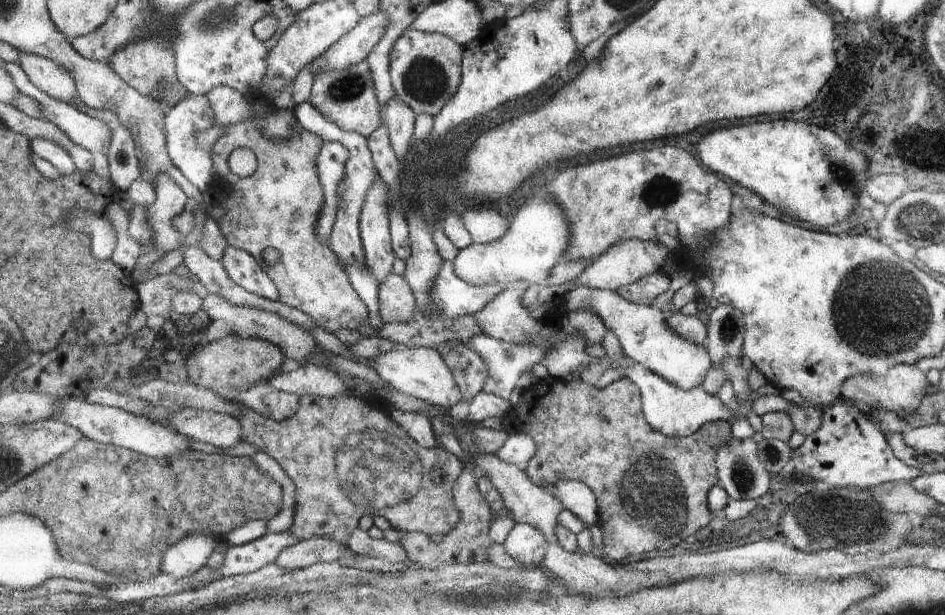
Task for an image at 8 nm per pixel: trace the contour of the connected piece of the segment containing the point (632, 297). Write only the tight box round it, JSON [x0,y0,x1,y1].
[619,272,671,305]

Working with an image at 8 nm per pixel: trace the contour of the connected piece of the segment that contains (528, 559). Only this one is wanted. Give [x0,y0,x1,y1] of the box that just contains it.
[503,523,548,566]

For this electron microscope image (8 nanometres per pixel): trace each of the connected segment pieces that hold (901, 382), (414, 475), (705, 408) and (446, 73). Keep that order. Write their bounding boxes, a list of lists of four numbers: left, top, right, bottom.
[[840,365,929,419],[239,395,464,546],[594,362,735,439],[390,27,464,116]]

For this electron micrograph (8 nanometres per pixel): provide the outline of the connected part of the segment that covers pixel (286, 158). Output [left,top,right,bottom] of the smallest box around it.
[212,121,369,333]

